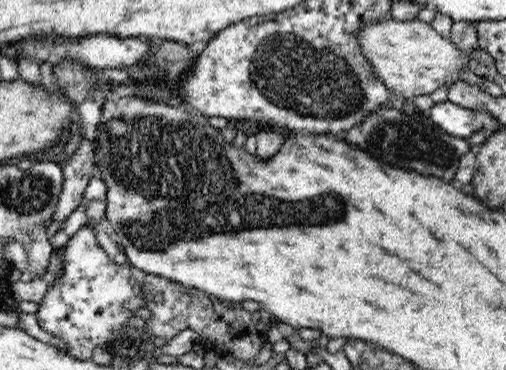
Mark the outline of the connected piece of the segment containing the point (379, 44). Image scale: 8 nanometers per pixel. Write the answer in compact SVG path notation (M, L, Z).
M387 18L378 22L365 24L356 35L356 42L362 49L362 54L367 58L374 76L378 77L383 85L393 95L406 98L417 97L417 95L430 95L439 87L445 85L449 87L452 83L459 81L459 73L468 67L470 55L477 52L475 47L469 53L461 51L453 45L449 37L439 35L429 24L418 20L398 21L395 18Z

